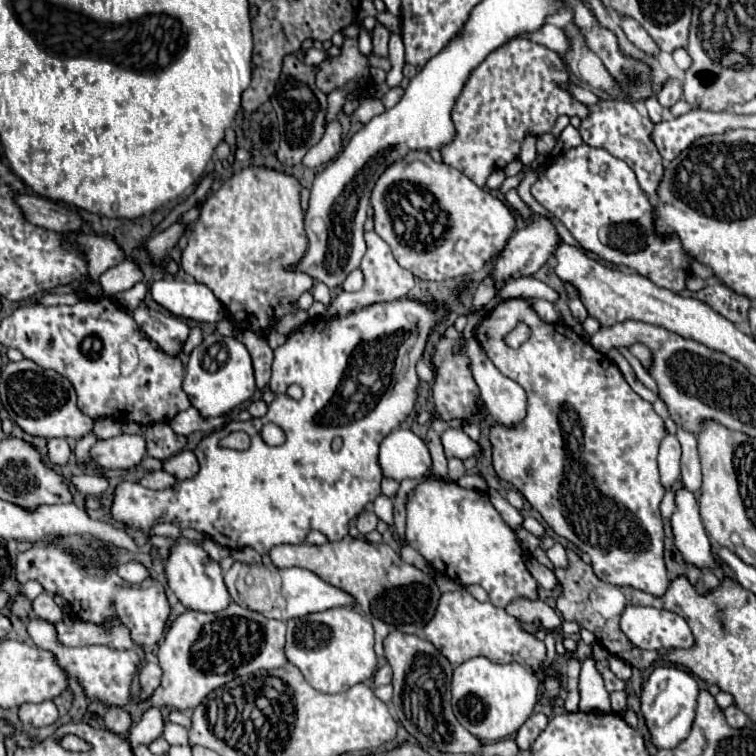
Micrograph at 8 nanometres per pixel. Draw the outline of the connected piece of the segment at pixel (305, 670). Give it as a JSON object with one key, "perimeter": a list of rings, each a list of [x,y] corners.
{"perimeter":[[[330,608],[304,618],[292,618],[286,626],[286,658],[316,690],[326,694],[344,692],[376,674],[378,656],[374,652],[374,628],[370,620],[354,608]]]}

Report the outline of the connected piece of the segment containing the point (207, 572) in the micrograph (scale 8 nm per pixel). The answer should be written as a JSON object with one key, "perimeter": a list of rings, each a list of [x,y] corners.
{"perimeter":[[[184,536],[176,538],[176,544],[168,552],[164,572],[166,572],[166,580],[168,580],[170,590],[176,594],[176,598],[188,610],[218,612],[218,610],[224,610],[230,604],[230,594],[228,594],[228,590],[224,586],[224,580],[222,580],[222,568],[194,540],[188,540]]]}

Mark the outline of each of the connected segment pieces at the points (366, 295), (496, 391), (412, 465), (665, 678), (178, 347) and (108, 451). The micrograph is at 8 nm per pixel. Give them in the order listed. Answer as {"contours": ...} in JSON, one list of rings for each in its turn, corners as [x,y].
{"contours":[[[[366,232],[364,236],[366,236],[366,244],[368,244],[368,250],[366,250],[366,254],[362,258],[362,264],[360,264],[360,270],[364,274],[364,286],[358,292],[344,292],[344,290],[338,292],[336,298],[332,300],[330,314],[334,312],[336,316],[342,316],[342,314],[348,314],[350,310],[358,310],[358,308],[374,304],[374,302],[396,300],[396,298],[406,296],[414,288],[414,276],[412,276],[412,272],[404,270],[396,262],[396,258],[390,252],[390,246],[376,232]]],[[[476,338],[468,340],[466,358],[470,360],[470,372],[472,372],[472,378],[474,378],[476,386],[478,386],[478,390],[480,390],[480,400],[484,402],[488,414],[496,422],[500,422],[504,426],[518,424],[526,416],[526,392],[524,392],[524,388],[518,382],[514,382],[510,378],[504,378],[500,374],[500,370],[490,362],[490,358],[486,356],[486,352],[482,350],[482,346],[480,346],[480,342]]],[[[396,428],[382,440],[378,464],[386,478],[402,482],[406,478],[422,478],[432,462],[426,444],[412,430]]],[[[656,666],[648,680],[644,682],[640,702],[642,714],[646,718],[646,726],[652,734],[652,742],[658,748],[670,748],[682,742],[686,734],[690,734],[690,726],[696,712],[696,698],[698,698],[698,684],[694,676],[686,670],[676,666]]],[[[146,304],[138,306],[132,312],[132,318],[140,330],[158,344],[162,352],[168,356],[178,356],[182,352],[182,346],[190,334],[190,328],[182,318],[150,310]]],[[[120,434],[98,440],[92,446],[92,460],[106,470],[132,470],[146,456],[146,440],[142,436]]]]}

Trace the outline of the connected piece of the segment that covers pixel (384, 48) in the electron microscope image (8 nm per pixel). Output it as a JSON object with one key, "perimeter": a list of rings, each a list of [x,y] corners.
{"perimeter":[[[376,24],[376,28],[372,30],[372,44],[374,44],[372,54],[380,56],[380,58],[388,56],[388,36],[390,36],[390,32],[382,24]]]}

